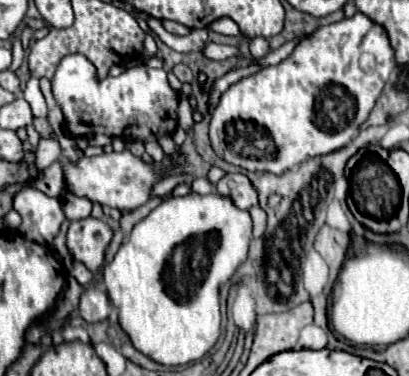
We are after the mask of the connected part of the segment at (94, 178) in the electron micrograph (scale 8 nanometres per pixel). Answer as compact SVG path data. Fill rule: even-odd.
M129 150L125 152L111 152L101 156L83 156L77 162L61 162L63 168L63 180L67 184L67 190L79 198L87 198L91 202L99 202L101 206L117 208L117 210L135 210L141 204L149 200L149 192L153 184L159 182L157 172L161 168L167 168L175 162L183 162L183 156L177 154L175 158L167 158L161 164L145 164L137 156L133 156Z

